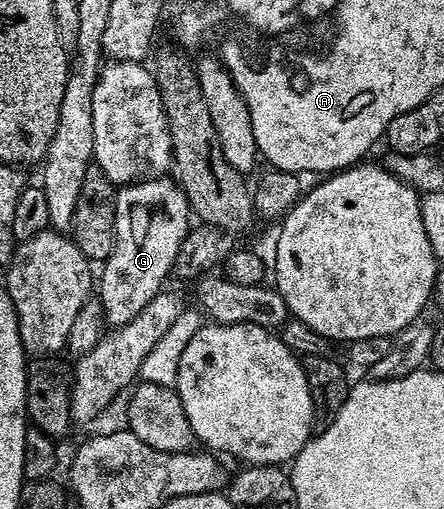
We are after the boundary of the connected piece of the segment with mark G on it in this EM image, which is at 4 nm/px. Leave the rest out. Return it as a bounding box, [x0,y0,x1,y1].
[97,178,193,325]

